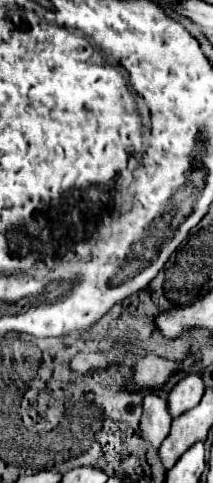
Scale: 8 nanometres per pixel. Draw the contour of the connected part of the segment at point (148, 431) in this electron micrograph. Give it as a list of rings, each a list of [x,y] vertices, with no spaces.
[[[147,393],[145,403],[143,403],[143,415],[139,421],[139,437],[143,441],[151,441],[155,449],[159,451],[159,445],[169,433],[171,425],[171,415],[167,411],[165,397],[159,393]]]

